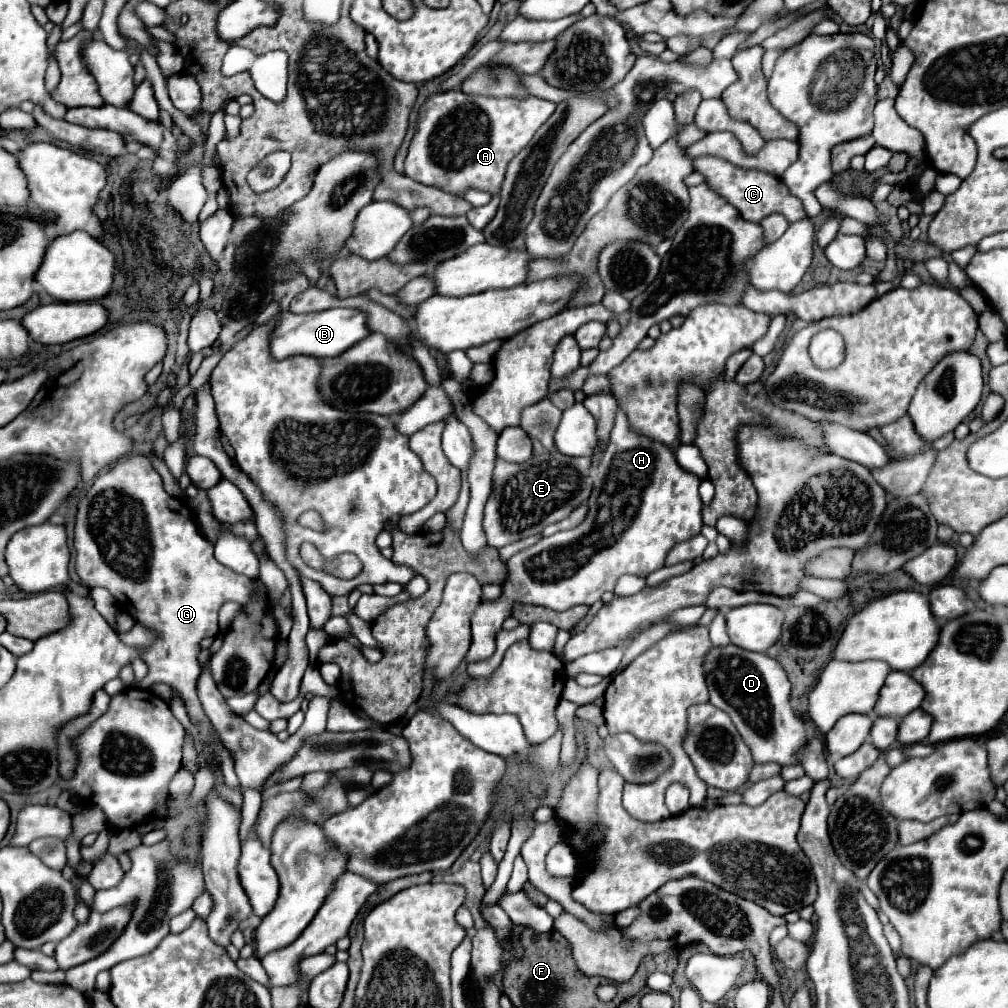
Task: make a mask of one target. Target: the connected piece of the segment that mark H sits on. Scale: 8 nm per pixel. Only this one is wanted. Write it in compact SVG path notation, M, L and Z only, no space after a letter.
M618 406L614 430L610 434L610 444L602 454L598 468L594 470L594 488L588 498L588 514L582 524L572 530L556 532L554 536L538 540L534 546L514 554L508 562L508 574L502 582L502 594L498 600L482 600L476 612L472 614L472 646L466 654L466 660L482 660L494 652L494 634L502 628L502 622L512 616L516 604L534 604L546 606L552 610L568 610L576 604L592 606L600 600L606 590L614 590L616 580L624 574L634 574L646 578L650 572L664 566L668 550L700 534L702 528L702 502L698 494L700 478L682 470L676 462L674 452L648 436L636 434L628 422L626 412Z

